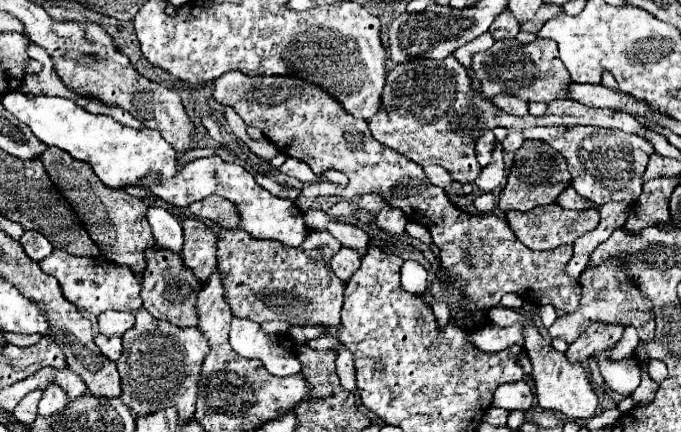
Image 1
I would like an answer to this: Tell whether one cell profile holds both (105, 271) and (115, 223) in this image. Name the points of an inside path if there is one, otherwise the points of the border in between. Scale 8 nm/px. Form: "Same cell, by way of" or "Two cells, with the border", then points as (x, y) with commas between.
Two cells, with the border (102, 257), (105, 258), (105, 260), (131, 267), (132, 271), (134, 271), (134, 273), (137, 275)

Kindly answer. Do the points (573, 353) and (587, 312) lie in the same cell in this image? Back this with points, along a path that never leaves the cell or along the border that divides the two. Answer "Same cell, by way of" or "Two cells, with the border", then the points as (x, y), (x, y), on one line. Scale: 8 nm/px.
Two cells, with the border (569, 344), (577, 341), (578, 337), (589, 327), (589, 324), (595, 322), (617, 323), (626, 326)

